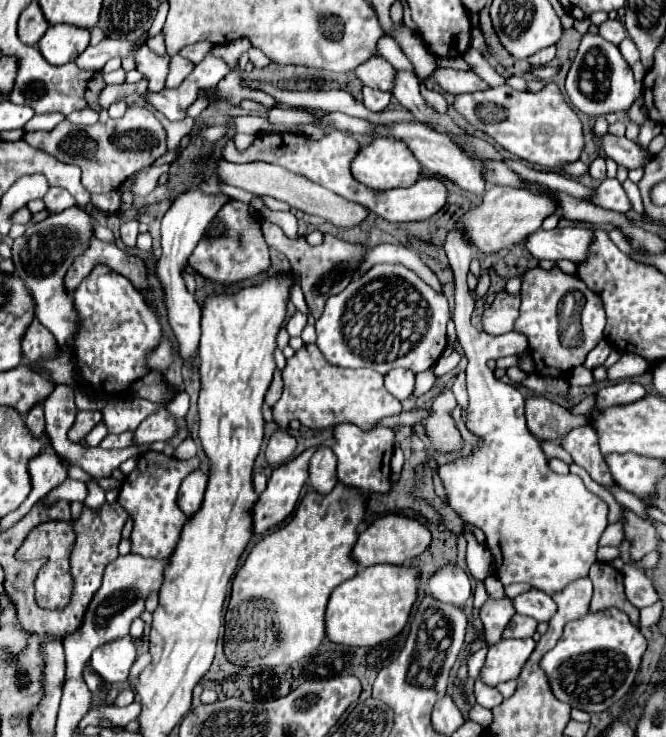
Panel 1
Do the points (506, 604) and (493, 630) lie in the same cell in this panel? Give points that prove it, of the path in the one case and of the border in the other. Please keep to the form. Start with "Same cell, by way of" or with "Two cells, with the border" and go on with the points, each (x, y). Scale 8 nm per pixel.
Same cell, by way of (495, 618)

